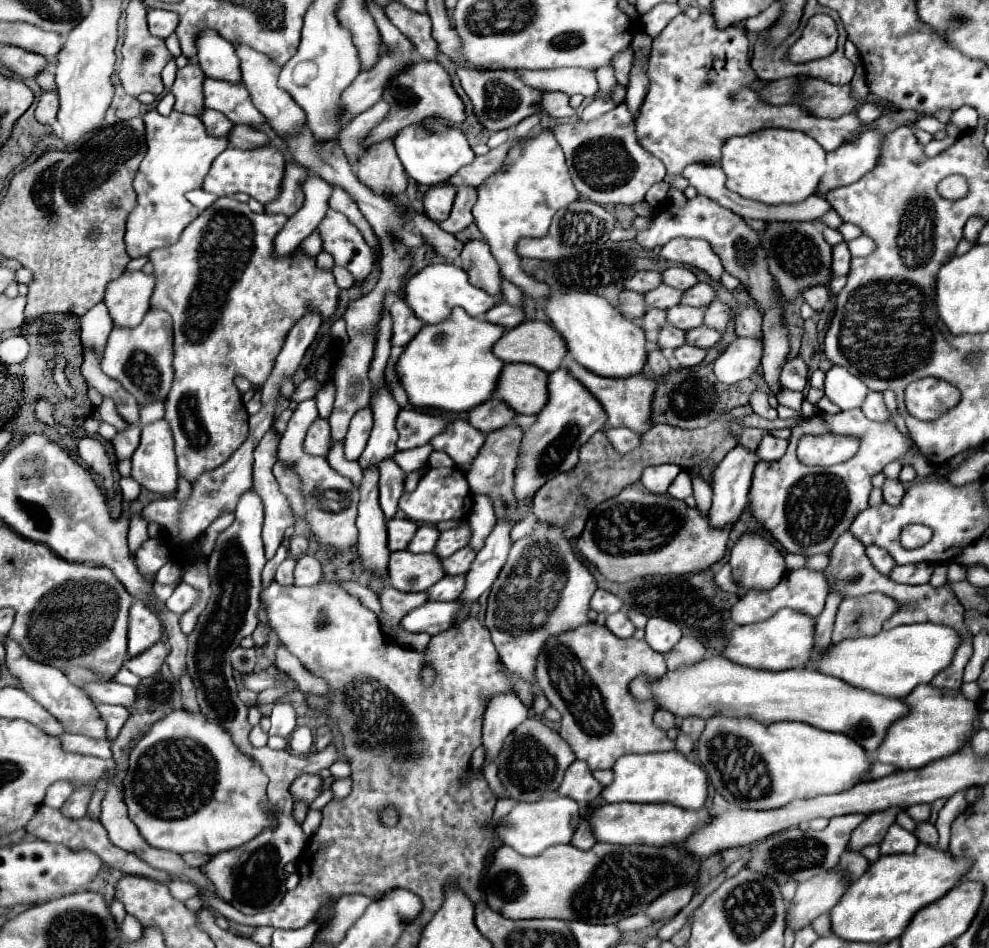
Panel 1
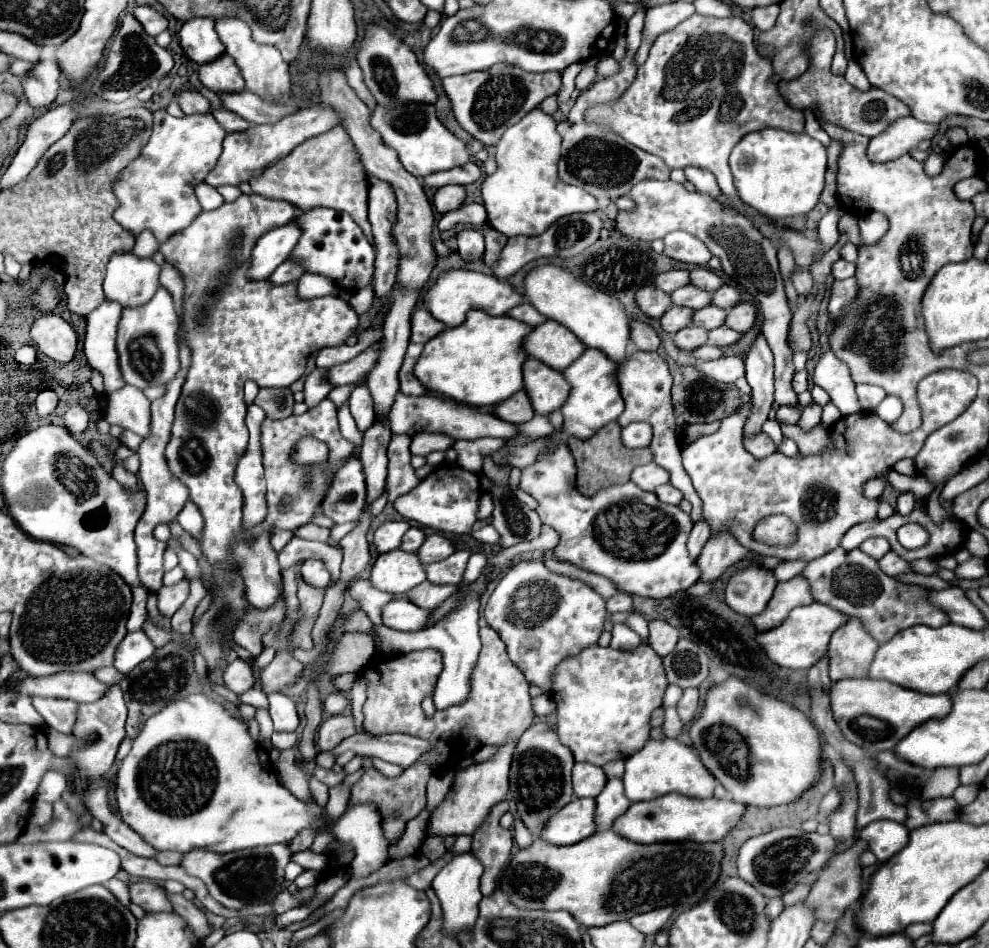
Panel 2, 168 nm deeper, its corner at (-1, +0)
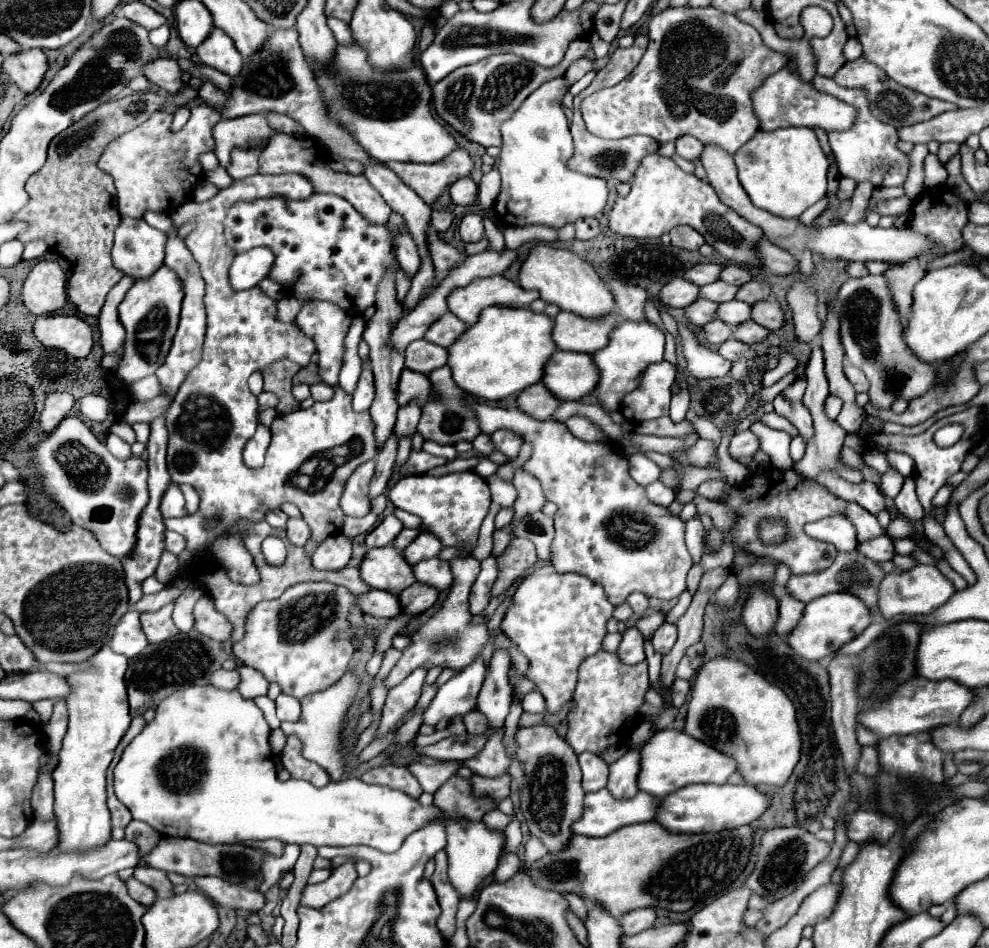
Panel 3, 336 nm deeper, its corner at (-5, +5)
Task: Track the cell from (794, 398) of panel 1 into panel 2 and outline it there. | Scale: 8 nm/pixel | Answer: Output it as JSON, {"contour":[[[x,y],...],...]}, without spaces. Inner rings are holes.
{"contour":[[[798,404],[798,408],[796,406],[780,406],[776,410],[776,420],[786,422],[786,424],[796,424],[800,420],[800,414],[802,414],[800,404]]]}

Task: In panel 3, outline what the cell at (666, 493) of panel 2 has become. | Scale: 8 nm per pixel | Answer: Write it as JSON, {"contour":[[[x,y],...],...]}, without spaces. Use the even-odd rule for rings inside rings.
{"contour":[[[654,481],[652,485],[644,487],[644,491],[646,491],[648,501],[654,501],[654,505],[664,505],[664,507],[668,507],[674,501],[674,495],[676,495],[672,489],[668,489],[660,481]]]}

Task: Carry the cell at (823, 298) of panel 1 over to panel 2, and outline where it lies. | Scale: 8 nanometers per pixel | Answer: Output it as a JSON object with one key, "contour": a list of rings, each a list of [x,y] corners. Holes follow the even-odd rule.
{"contour":[[[804,270],[804,272],[792,272],[792,284],[794,284],[794,288],[796,288],[796,292],[800,294],[800,296],[804,296],[804,298],[810,298],[812,296],[812,292],[814,292],[814,280],[812,280],[812,274],[808,272],[808,270]]]}

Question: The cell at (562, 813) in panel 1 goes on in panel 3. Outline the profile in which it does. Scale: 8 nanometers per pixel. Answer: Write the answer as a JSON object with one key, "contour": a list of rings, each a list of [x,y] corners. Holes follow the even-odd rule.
{"contour":[[[600,789],[600,791],[586,793],[584,798],[584,815],[580,821],[576,821],[572,825],[576,835],[590,835],[590,837],[604,837],[624,825],[634,825],[634,823],[644,823],[644,821],[654,821],[656,817],[656,809],[660,807],[660,799],[652,797],[650,793],[638,791],[636,797],[628,799],[628,801],[620,801],[616,797],[612,797],[612,793],[608,793],[608,789]]]}

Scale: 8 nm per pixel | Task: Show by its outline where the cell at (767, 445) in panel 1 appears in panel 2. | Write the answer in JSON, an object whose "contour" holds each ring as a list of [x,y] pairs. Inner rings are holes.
{"contour":[[[760,432],[758,436],[746,438],[746,440],[744,440],[744,448],[746,448],[754,458],[766,458],[766,456],[770,456],[770,454],[776,452],[774,442],[772,442],[764,432]]]}

